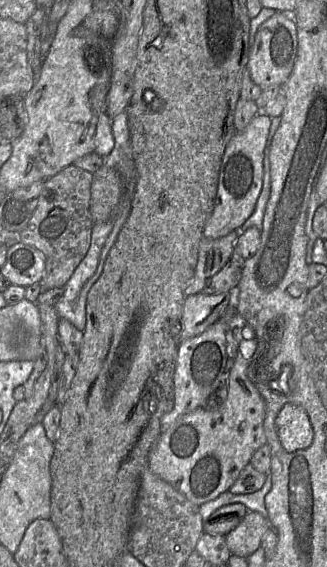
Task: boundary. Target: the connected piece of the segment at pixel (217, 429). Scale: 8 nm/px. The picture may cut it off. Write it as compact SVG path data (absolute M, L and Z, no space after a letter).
M244 325L242 338L243 340L238 344L234 365L227 377L228 396L225 403L217 410L199 408L183 415L168 429L161 431L149 453L148 468L198 506L229 491L241 471L250 463L253 453L267 445L263 427L266 415L265 401L247 374L248 366L257 348L255 333L249 325Z

